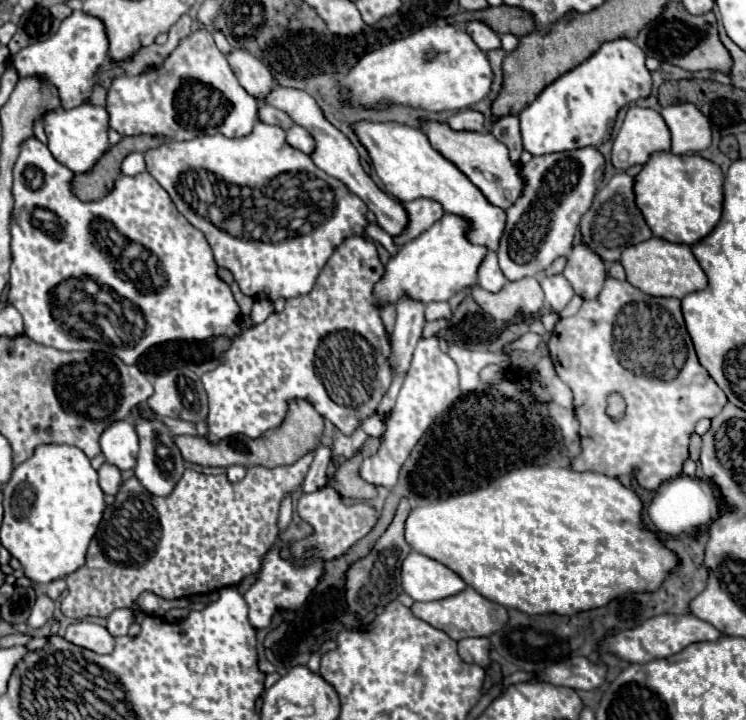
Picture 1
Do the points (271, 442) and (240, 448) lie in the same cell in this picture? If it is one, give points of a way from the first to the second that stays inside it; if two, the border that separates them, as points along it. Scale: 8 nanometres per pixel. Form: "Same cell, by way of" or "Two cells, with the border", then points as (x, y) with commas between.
Same cell, by way of (241, 447)

